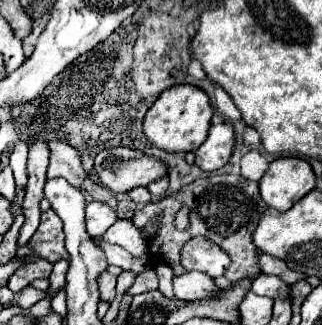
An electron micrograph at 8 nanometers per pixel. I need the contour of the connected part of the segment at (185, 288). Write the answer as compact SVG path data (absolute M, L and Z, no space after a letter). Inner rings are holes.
M184 271L182 275L174 275L172 277L172 285L174 285L174 295L178 299L204 299L208 295L214 295L216 285L214 281L200 271Z

